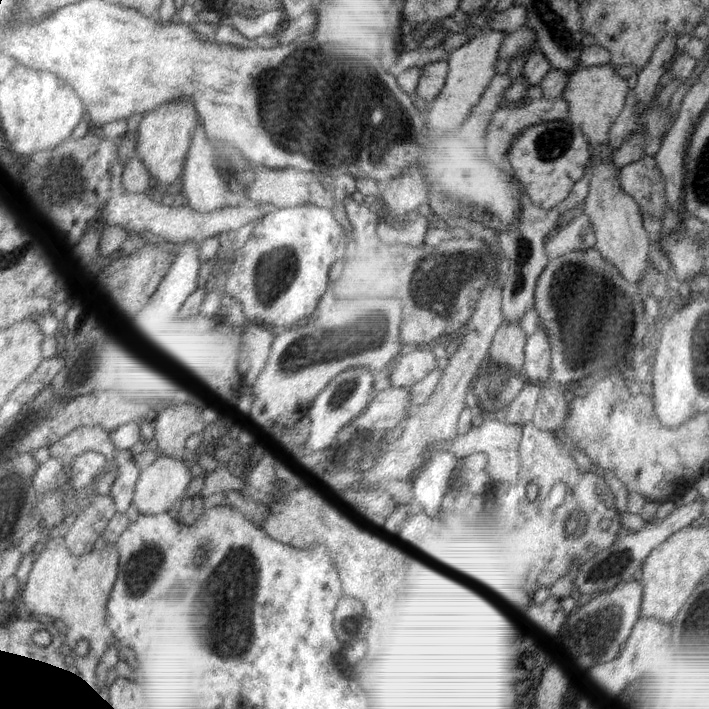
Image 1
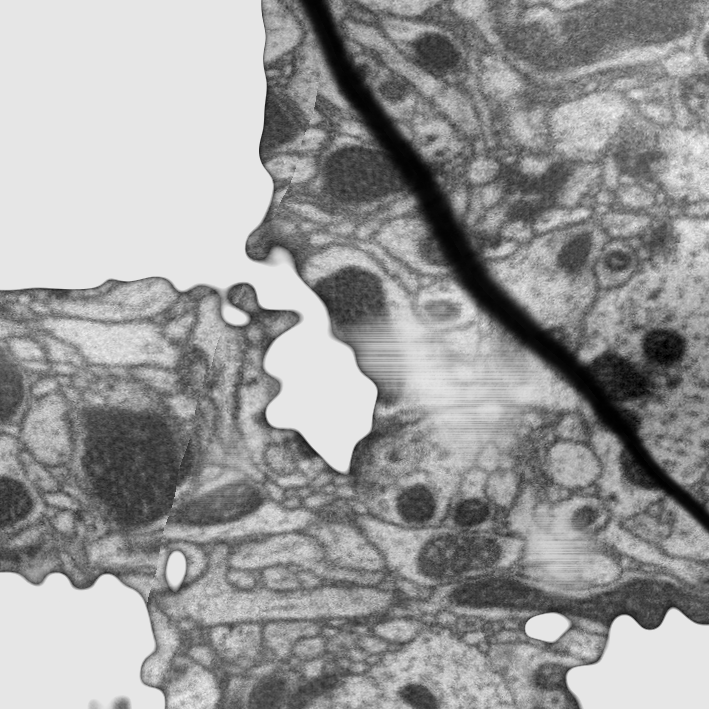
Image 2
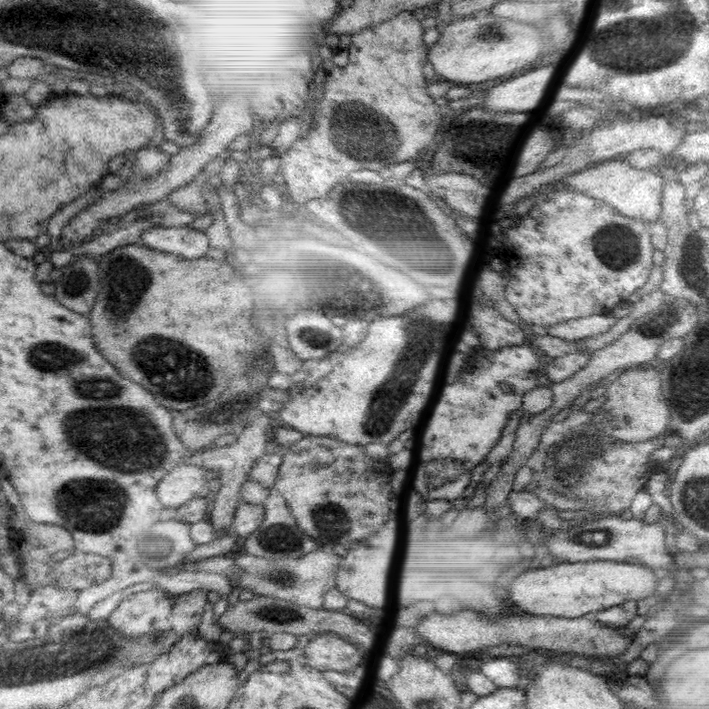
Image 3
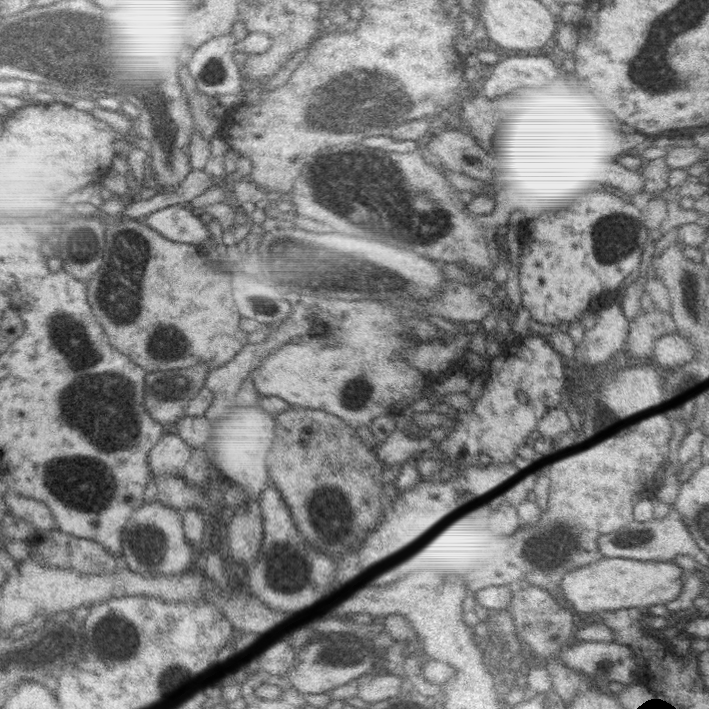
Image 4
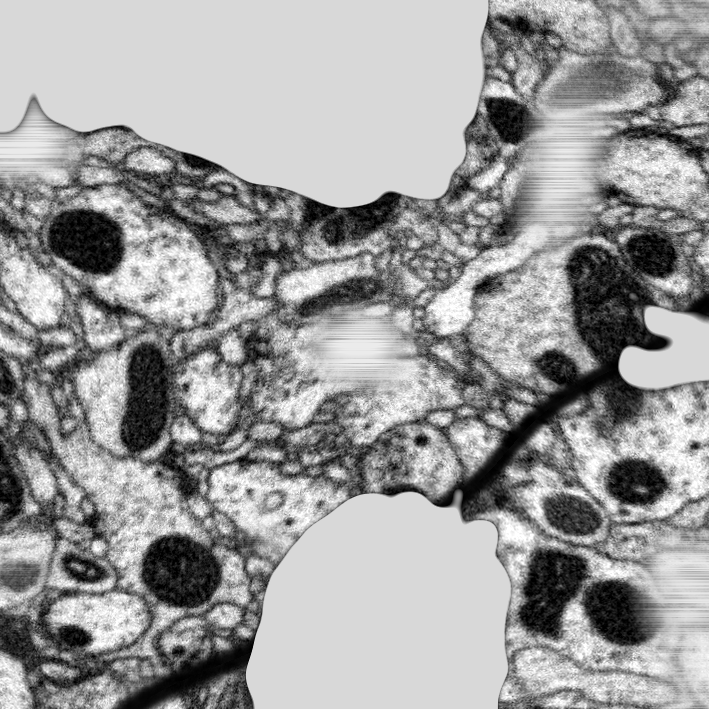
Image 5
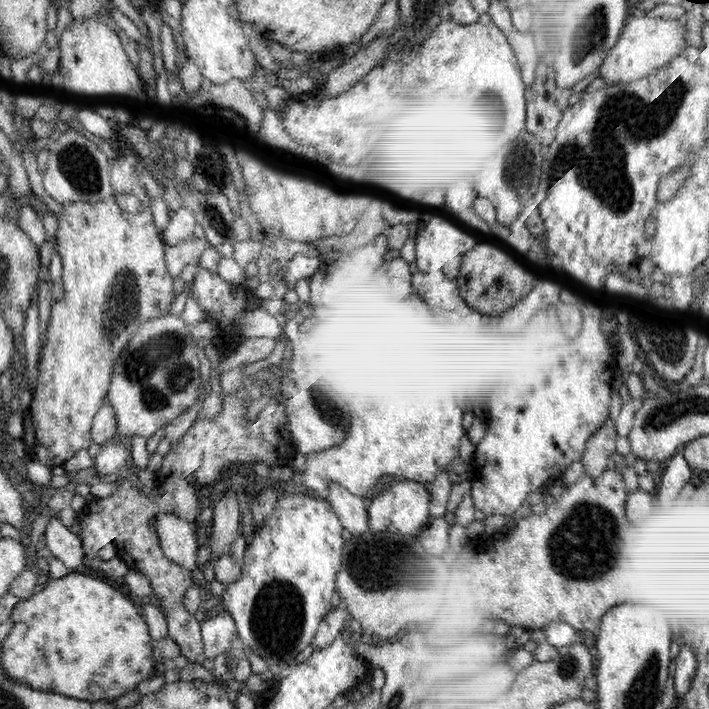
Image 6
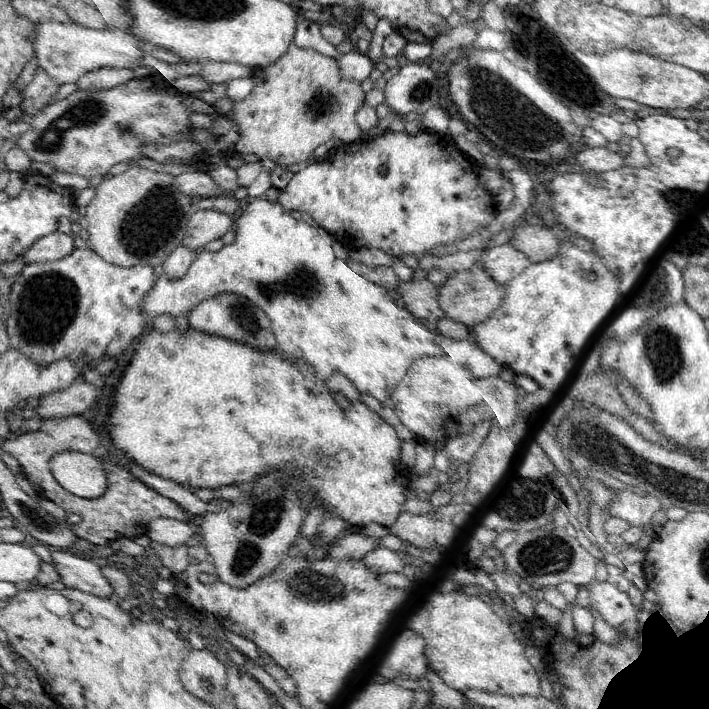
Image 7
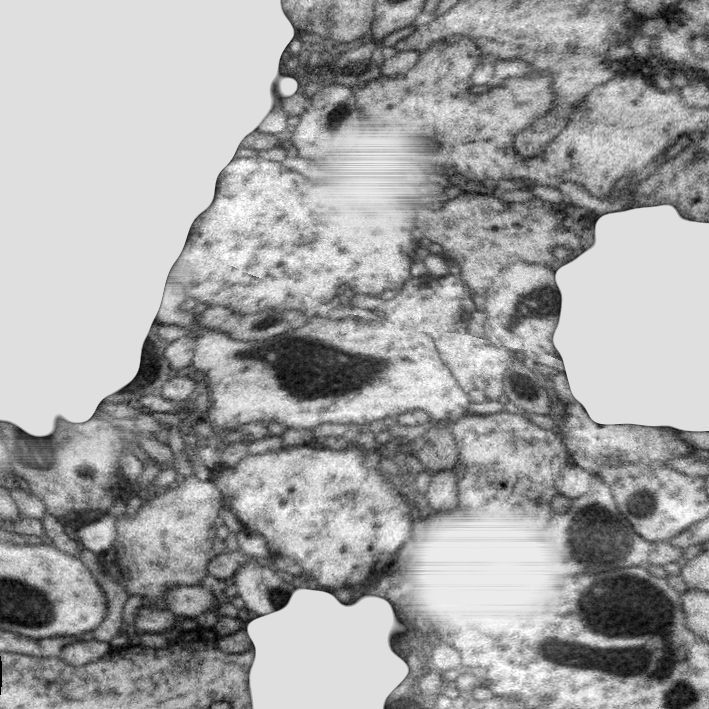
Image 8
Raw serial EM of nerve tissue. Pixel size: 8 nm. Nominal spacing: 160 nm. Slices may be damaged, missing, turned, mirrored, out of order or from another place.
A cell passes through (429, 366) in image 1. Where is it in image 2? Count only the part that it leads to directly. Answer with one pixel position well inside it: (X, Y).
(409, 279)

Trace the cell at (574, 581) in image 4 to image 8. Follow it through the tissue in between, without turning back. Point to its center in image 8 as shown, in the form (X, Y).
(33, 594)

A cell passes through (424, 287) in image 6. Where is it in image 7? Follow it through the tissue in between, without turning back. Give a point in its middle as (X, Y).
(421, 298)

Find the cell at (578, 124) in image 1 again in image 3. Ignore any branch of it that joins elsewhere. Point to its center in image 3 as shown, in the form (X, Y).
(639, 196)

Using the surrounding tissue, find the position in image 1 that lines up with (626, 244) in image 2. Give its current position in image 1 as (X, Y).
(360, 650)

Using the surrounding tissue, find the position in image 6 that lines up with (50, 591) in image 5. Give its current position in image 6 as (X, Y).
(602, 690)

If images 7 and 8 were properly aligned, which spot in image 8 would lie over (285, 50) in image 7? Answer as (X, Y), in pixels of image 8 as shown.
(119, 594)

